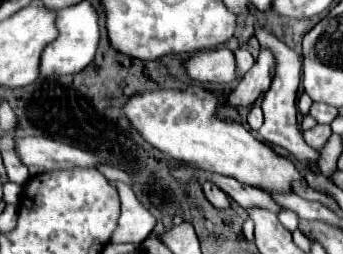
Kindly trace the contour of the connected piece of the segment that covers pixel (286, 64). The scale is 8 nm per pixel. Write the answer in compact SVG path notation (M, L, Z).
M255 31L255 37L259 39L259 47L271 51L275 57L275 75L273 75L271 87L265 91L263 101L261 101L261 107L265 113L265 123L259 129L259 137L267 143L285 147L289 153L293 153L297 157L297 161L305 169L305 161L317 161L319 153L305 143L305 139L301 137L301 133L297 129L297 121L295 121L295 117L297 117L295 101L297 101L297 87L299 87L299 79L301 79L301 55L295 53L293 49L289 49L283 41L273 37L269 31Z

